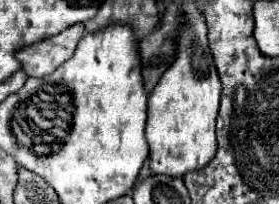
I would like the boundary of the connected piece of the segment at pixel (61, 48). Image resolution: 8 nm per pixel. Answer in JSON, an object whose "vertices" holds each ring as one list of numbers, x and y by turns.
{"vertices":[[74,24,58,36,20,48,16,52,16,58,20,60,28,76,44,78,52,74,60,64,64,64,74,54,76,44,82,38,82,34,84,34,84,24]]}

